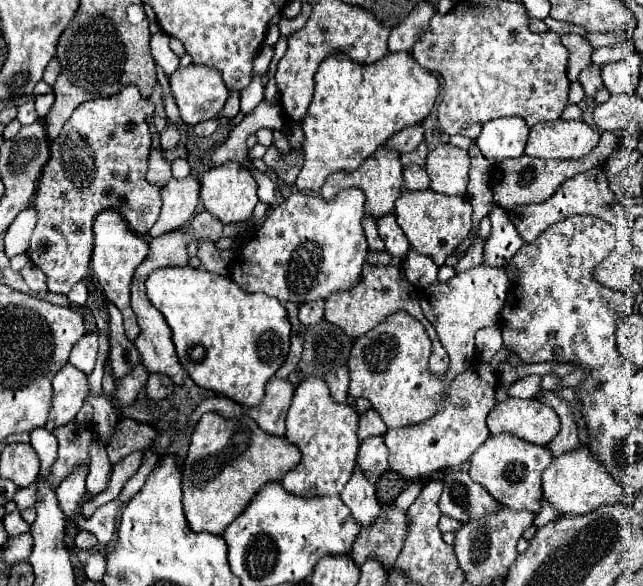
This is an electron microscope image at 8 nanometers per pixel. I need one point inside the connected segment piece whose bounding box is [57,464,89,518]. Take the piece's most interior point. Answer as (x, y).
(70, 491)

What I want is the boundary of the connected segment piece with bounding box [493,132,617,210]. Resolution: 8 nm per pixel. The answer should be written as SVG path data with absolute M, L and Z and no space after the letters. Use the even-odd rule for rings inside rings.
M603 132L599 144L595 146L595 152L589 152L587 156L583 156L583 160L539 160L539 158L531 158L531 156L507 158L497 166L499 178L497 178L497 184L493 184L493 200L495 200L495 204L499 204L505 210L511 210L517 204L545 202L553 196L553 192L567 178L571 178L583 170L591 170L595 166L605 164L607 156L615 150L615 146L617 146L617 136L611 132Z

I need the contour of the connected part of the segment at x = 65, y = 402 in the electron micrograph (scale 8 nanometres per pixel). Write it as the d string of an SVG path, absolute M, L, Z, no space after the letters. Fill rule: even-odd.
M65 364L53 380L53 408L45 428L55 430L69 424L81 410L89 392L87 376L71 364Z

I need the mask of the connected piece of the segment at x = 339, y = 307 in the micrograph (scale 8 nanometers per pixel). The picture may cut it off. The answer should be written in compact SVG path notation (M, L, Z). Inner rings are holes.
M403 262L397 264L389 264L389 266L373 266L373 264L363 264L363 272L357 280L357 284L349 290L341 290L341 292L333 292L327 300L325 300L325 318L343 328L351 338L359 338L365 332L369 332L371 328L375 328L381 320L385 320L389 314L397 312L397 310L407 310L411 316L415 316L427 330L431 342L433 342L433 350L431 350L431 358L429 358L429 370L433 376L443 378L447 368L449 368L449 360L447 354L435 334L433 324L423 316L421 306L419 306L419 296L415 286L407 280L405 276L405 268Z

